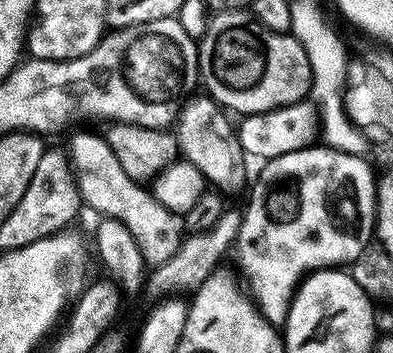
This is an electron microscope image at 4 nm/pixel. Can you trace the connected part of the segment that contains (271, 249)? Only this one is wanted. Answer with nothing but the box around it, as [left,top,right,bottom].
[233,146,377,326]

